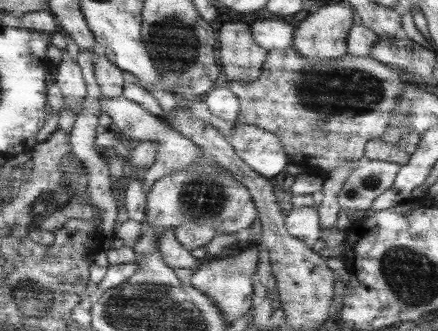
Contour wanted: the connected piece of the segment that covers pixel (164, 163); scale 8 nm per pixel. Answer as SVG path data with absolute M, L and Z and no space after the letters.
M99 95L97 104L99 104L101 113L103 112L111 118L117 132L123 134L125 140L138 142L151 140L151 142L155 142L157 152L154 154L154 162L141 173L143 175L143 182L141 183L143 190L147 191L161 176L169 176L169 174L175 174L179 170L187 169L198 160L200 154L196 145L169 127L162 118L149 113L137 103L123 98L123 96L107 98Z

